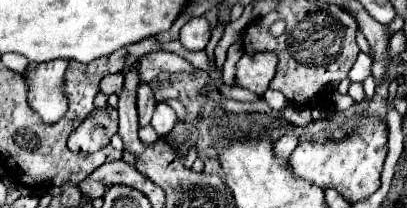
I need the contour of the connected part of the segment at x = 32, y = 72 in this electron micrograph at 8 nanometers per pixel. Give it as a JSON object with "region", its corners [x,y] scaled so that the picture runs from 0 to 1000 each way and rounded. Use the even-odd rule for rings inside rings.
{"region":[[[162,288],[74,298],[54,356],[69,404],[69,500],[113,596],[133,596],[167,529],[167,462],[157,442],[162,327]]]}

